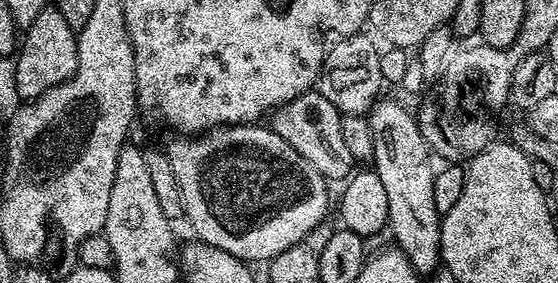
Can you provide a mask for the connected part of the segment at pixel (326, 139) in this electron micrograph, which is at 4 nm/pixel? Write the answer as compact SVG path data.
M311 89L303 96L273 111L271 128L279 136L283 136L283 140L287 140L287 144L291 144L291 148L295 148L295 152L299 152L299 156L303 156L303 160L311 164L311 168L318 170L330 183L341 184L355 170L353 157L343 140L342 117L335 104L327 100L327 96L318 94L316 89Z

